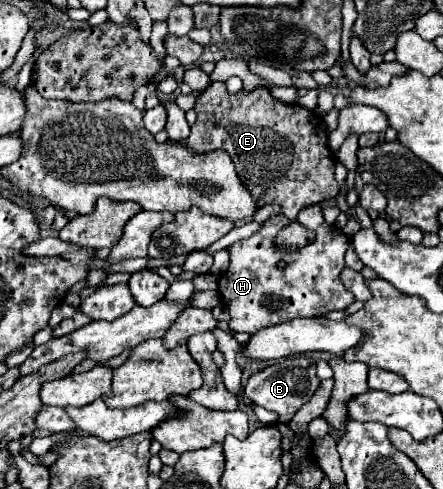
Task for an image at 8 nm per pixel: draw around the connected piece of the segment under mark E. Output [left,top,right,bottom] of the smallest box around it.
[186,82,340,220]

